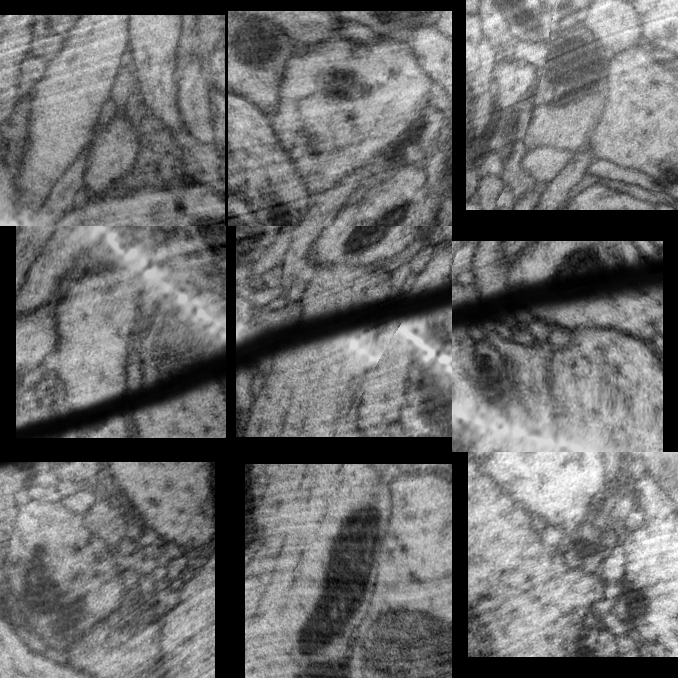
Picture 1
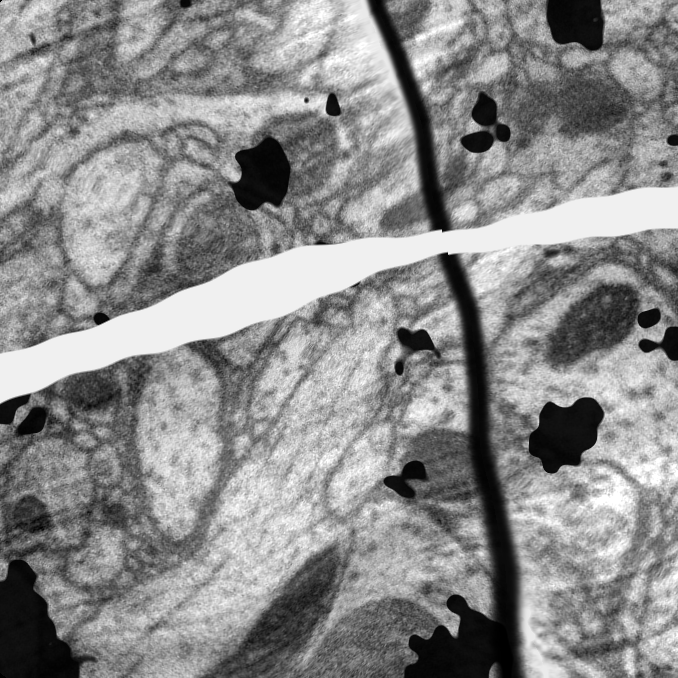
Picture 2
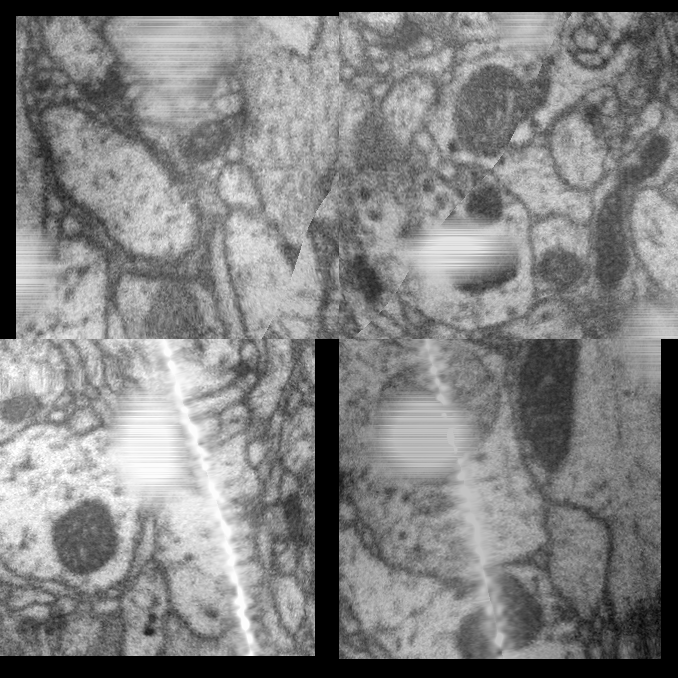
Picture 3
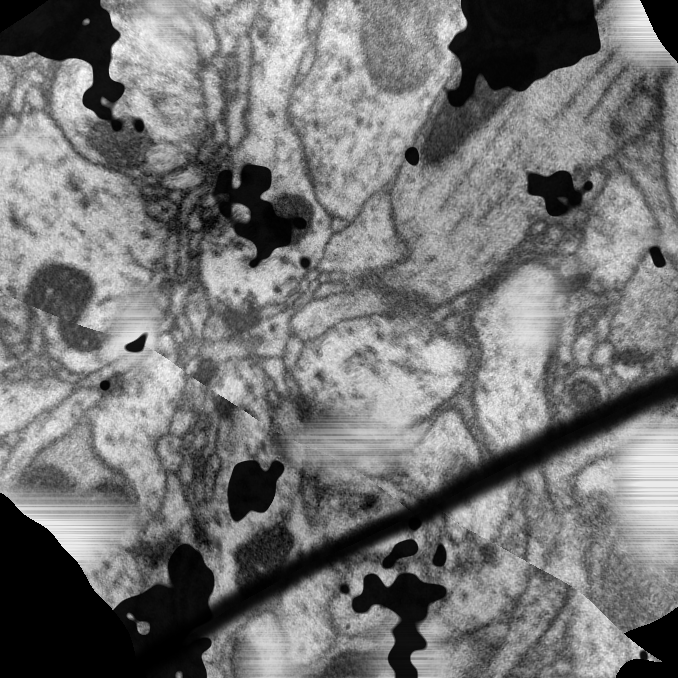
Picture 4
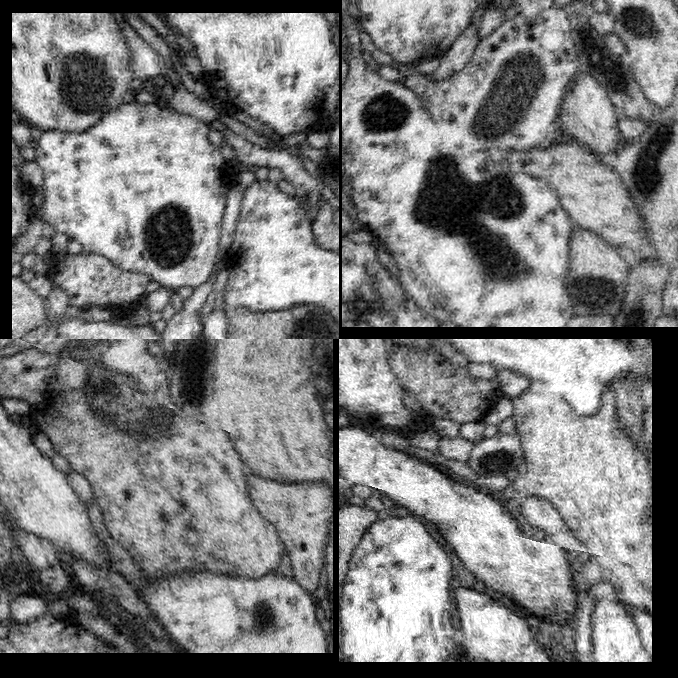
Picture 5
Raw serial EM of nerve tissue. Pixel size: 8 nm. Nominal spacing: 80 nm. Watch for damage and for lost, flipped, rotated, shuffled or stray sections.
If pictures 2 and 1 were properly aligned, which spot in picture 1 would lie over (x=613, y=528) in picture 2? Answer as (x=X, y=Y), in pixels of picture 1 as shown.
(x=657, y=405)

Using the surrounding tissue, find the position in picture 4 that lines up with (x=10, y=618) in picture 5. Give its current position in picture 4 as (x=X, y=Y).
(x=162, y=13)

